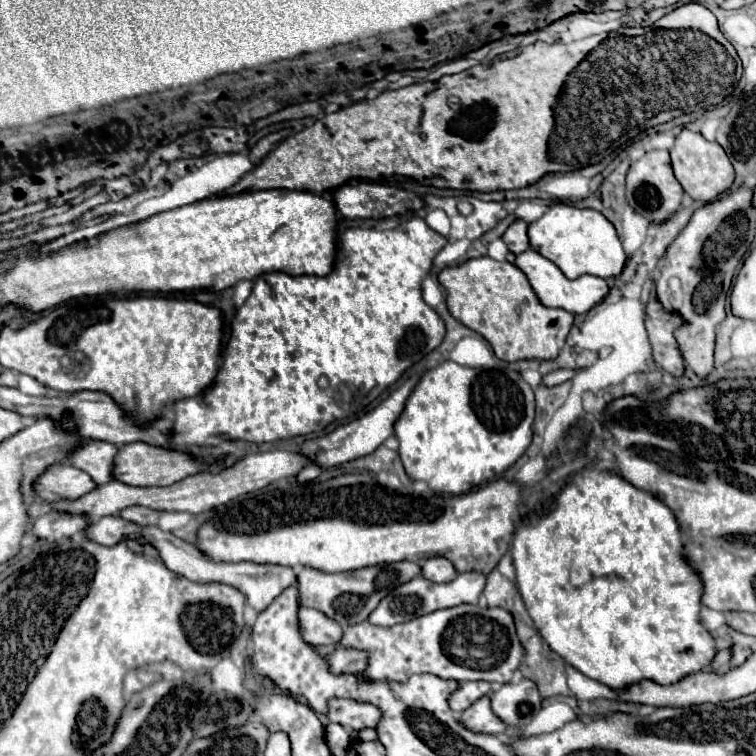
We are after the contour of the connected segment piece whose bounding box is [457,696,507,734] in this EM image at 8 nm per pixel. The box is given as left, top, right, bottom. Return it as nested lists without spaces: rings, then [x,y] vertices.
[[[483,696],[471,708],[463,710],[457,720],[471,732],[481,732],[481,734],[501,734],[507,730],[507,726],[493,714],[489,698]]]

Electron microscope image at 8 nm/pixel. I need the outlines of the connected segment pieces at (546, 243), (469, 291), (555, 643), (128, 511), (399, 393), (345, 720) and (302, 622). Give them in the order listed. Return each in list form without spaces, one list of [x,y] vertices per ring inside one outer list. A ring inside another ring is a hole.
[[[561,202],[551,204],[539,220],[529,224],[529,242],[535,252],[557,264],[569,280],[583,274],[593,274],[599,278],[619,276],[627,260],[613,224],[601,212],[575,208]]]
[[[489,256],[471,258],[441,270],[439,284],[447,290],[447,308],[451,316],[479,332],[491,344],[495,356],[505,362],[525,358],[553,360],[573,326],[573,314],[543,306],[529,286],[527,276],[507,260],[497,262]]]
[[[583,468],[583,470],[573,472],[567,478],[567,482],[559,488],[559,492],[549,496],[545,502],[537,504],[531,512],[527,512],[521,518],[521,522],[517,524],[515,534],[513,534],[511,556],[513,556],[515,570],[517,570],[517,586],[521,590],[525,608],[535,622],[535,628],[541,632],[543,640],[551,646],[553,652],[557,652],[567,664],[571,664],[585,676],[589,676],[613,690],[623,690],[629,684],[635,684],[645,678],[653,680],[657,684],[673,684],[673,682],[679,682],[683,676],[693,674],[703,666],[709,666],[709,662],[713,660],[715,638],[699,622],[701,580],[699,580],[697,572],[683,558],[683,542],[681,542],[679,524],[677,524],[673,512],[659,498],[631,486],[627,480],[623,480],[623,476],[619,476],[611,470],[597,470],[597,468]]]
[[[143,506],[123,508],[119,514],[121,514],[121,518],[123,518],[123,520],[129,520],[129,522],[139,524],[139,526],[149,526],[149,524],[155,524],[155,522],[157,522],[157,518],[159,518],[159,512],[157,512],[157,510],[143,508]]]
[[[417,378],[407,380],[395,392],[391,392],[387,400],[383,400],[375,410],[371,410],[363,418],[353,420],[353,422],[349,422],[345,426],[339,426],[337,430],[333,430],[331,434],[323,436],[323,438],[305,440],[299,446],[299,452],[303,452],[305,456],[311,456],[311,462],[321,466],[321,468],[333,468],[333,466],[339,466],[339,464],[345,464],[345,462],[351,462],[355,458],[371,454],[375,448],[379,448],[393,434],[393,424],[399,418],[399,412],[403,412],[403,404],[405,404],[407,396],[411,394],[411,388],[415,386],[415,382],[417,382]]]
[[[335,698],[329,702],[329,720],[345,726],[347,730],[375,728],[381,720],[381,710],[367,702],[357,702],[349,698]]]
[[[299,608],[299,632],[311,646],[339,644],[341,626],[315,608]]]

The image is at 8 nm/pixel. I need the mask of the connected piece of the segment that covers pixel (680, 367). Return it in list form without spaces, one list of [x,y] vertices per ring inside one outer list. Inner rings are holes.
[[[651,288],[649,302],[645,308],[645,326],[649,334],[649,344],[651,344],[651,356],[653,356],[653,362],[663,372],[669,372],[673,378],[681,378],[685,374],[685,360],[673,336],[673,332],[683,322],[685,320],[677,312],[669,312],[659,304],[655,290]]]

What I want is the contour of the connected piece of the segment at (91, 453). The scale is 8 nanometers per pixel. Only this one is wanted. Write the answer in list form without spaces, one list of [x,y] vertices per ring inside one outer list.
[[[85,440],[85,442],[79,442],[79,446],[71,450],[67,460],[75,468],[87,472],[95,484],[105,484],[113,480],[111,468],[113,468],[113,458],[117,450],[119,448],[109,442]]]

